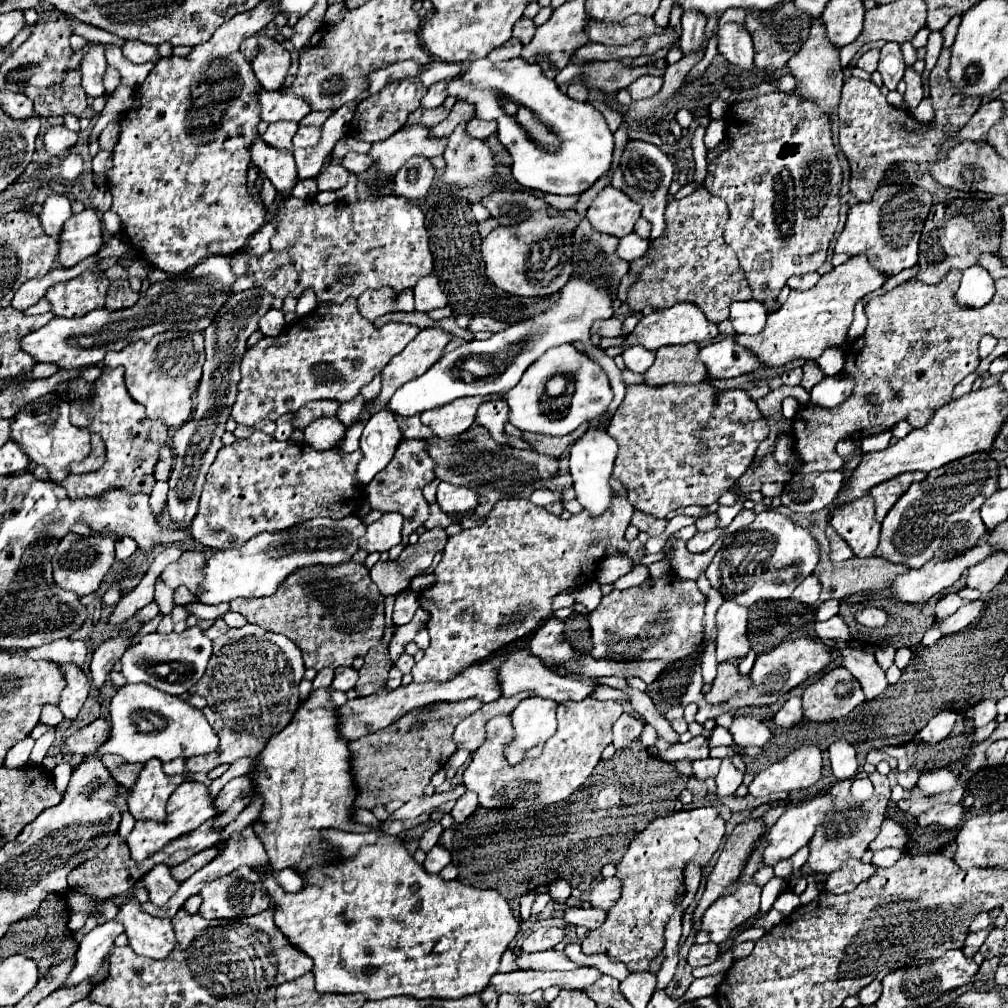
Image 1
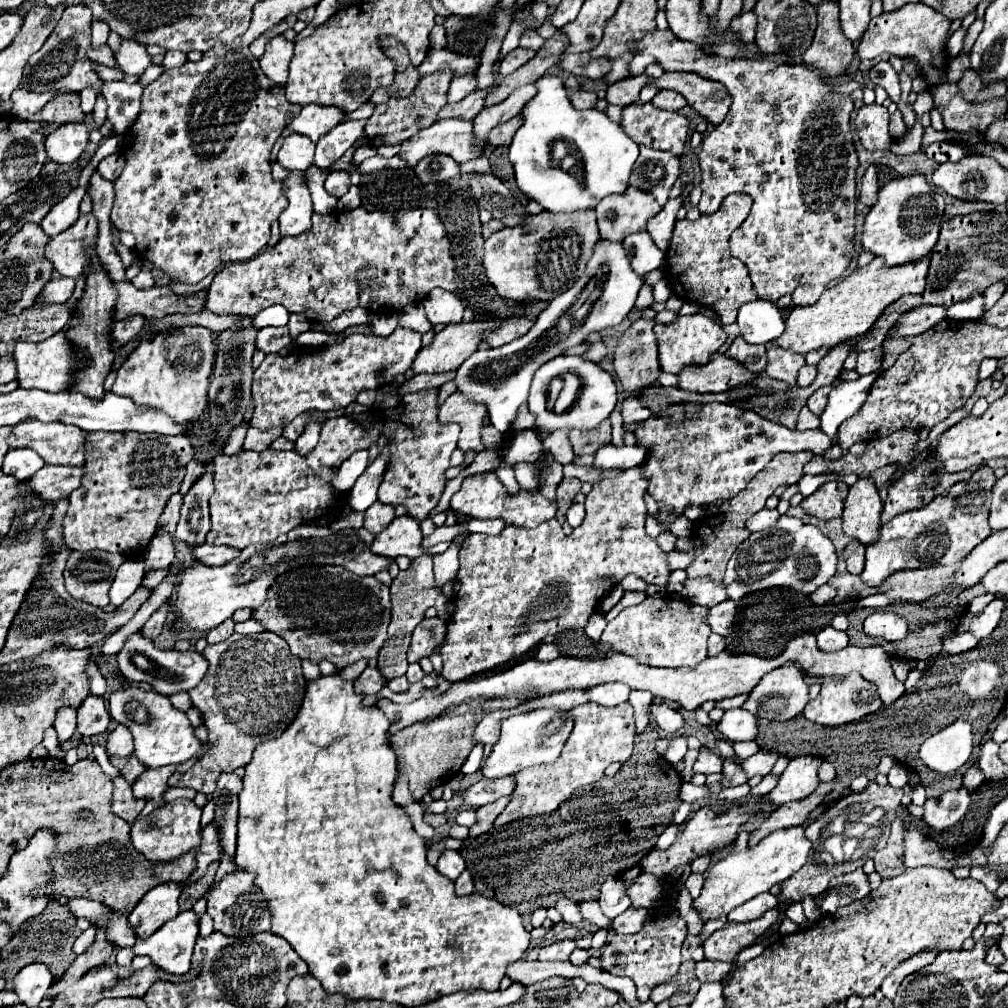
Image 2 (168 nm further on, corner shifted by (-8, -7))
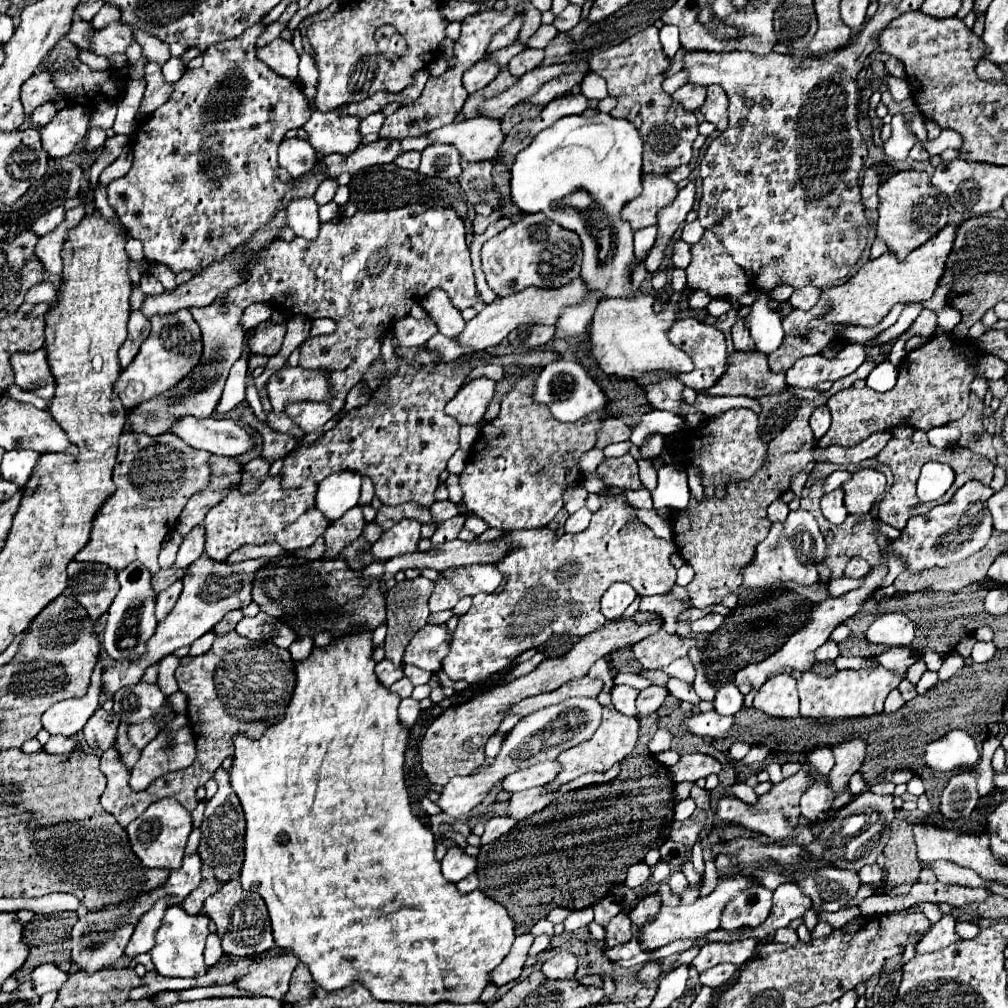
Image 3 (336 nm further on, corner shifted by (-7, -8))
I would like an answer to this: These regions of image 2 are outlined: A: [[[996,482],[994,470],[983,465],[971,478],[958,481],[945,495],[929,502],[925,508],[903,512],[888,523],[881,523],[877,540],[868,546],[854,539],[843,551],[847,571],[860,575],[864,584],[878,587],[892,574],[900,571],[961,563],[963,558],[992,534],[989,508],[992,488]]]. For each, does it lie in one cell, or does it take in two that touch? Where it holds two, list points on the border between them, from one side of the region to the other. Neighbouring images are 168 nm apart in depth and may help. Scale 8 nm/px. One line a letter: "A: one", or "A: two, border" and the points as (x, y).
A: two, border (867, 546), (864, 550), (864, 567), (858, 574)

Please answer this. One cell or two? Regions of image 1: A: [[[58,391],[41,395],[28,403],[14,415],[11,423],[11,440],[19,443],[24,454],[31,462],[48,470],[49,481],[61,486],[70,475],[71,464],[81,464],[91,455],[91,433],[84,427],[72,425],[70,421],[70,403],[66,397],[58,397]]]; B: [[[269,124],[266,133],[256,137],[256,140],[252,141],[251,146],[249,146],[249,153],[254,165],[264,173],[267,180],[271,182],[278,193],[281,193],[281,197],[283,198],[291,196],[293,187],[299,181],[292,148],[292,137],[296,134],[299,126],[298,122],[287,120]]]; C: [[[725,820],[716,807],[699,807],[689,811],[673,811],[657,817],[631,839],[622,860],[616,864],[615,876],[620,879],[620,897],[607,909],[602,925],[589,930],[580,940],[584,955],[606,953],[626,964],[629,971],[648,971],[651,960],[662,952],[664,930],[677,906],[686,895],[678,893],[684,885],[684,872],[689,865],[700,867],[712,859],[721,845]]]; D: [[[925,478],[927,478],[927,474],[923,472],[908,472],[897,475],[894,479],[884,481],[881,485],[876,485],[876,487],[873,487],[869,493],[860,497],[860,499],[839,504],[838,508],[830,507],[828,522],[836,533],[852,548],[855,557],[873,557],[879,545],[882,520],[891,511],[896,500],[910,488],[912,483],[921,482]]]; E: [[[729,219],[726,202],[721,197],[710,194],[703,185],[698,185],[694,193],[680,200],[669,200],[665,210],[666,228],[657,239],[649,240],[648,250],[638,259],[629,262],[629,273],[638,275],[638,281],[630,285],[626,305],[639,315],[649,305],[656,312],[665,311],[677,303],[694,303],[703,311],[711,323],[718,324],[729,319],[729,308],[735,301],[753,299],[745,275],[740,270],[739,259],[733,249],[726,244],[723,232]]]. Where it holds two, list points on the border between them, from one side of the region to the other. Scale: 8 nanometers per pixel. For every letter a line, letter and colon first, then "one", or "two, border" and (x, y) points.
A: one
B: two, border (261, 136), (271, 146), (292, 150)
C: one
D: two, border (869, 493), (873, 501), (874, 516), (880, 522)
E: one

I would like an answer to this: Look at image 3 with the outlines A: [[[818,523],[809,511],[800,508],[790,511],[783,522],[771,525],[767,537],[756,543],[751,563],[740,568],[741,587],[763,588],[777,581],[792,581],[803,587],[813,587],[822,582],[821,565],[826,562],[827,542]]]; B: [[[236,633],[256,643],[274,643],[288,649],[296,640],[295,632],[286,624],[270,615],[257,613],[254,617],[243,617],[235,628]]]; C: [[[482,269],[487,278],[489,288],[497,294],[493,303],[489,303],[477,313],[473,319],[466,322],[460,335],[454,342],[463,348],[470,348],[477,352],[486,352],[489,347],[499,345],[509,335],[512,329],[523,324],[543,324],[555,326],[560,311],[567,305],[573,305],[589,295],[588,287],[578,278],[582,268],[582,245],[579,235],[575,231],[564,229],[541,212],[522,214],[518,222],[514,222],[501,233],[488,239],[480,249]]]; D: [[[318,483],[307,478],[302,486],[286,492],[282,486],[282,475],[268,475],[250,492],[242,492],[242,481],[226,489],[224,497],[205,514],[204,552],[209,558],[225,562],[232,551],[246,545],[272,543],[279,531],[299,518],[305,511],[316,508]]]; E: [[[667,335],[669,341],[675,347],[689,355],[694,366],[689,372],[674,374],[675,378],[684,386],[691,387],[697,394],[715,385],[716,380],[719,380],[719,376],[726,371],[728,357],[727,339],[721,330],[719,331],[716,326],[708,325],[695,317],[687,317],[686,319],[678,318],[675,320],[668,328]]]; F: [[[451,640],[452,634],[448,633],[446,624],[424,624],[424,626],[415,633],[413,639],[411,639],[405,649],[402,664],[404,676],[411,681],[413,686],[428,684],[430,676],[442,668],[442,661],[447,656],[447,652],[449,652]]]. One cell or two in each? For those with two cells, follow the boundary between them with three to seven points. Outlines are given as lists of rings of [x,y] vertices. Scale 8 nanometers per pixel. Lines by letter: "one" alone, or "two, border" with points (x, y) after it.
A: one
B: one
C: two, border (577, 278), (556, 288), (529, 286), (504, 296), (497, 296)
D: one
E: one
F: two, border (403, 664), (414, 664), (431, 674)

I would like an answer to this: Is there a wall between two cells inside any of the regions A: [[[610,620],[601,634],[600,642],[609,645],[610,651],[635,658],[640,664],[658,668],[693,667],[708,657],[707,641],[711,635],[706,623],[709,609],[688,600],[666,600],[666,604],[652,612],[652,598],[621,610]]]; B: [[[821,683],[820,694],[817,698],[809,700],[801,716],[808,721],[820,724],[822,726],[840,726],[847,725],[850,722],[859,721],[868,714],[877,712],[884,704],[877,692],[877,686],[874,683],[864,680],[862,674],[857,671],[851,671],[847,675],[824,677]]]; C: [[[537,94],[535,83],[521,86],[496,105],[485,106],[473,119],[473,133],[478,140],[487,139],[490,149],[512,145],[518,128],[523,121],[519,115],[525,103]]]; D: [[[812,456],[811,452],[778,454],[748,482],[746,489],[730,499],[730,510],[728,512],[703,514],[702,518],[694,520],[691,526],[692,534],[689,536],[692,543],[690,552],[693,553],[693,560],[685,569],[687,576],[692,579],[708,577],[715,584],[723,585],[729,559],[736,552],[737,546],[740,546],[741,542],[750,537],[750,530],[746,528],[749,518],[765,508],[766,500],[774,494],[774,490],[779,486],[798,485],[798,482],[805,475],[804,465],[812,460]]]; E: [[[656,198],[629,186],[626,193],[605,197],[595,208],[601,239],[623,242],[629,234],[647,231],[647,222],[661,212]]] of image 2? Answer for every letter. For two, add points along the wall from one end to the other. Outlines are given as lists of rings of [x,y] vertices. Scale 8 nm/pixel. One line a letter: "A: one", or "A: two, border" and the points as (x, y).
A: one
B: one
C: two, border (518, 115), (514, 115), (496, 125), (486, 135), (487, 138)
D: one
E: one

